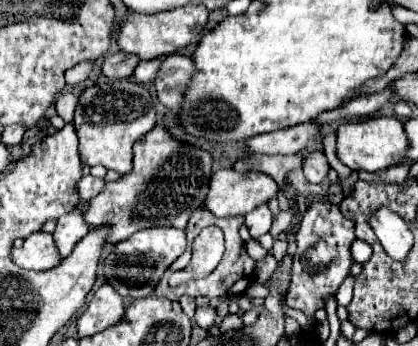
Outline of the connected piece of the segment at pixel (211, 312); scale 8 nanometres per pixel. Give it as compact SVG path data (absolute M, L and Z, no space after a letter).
M200 306L200 308L196 308L196 316L194 316L194 320L198 322L200 328L210 330L210 328L216 324L216 318L218 318L216 308L212 308L212 306Z

